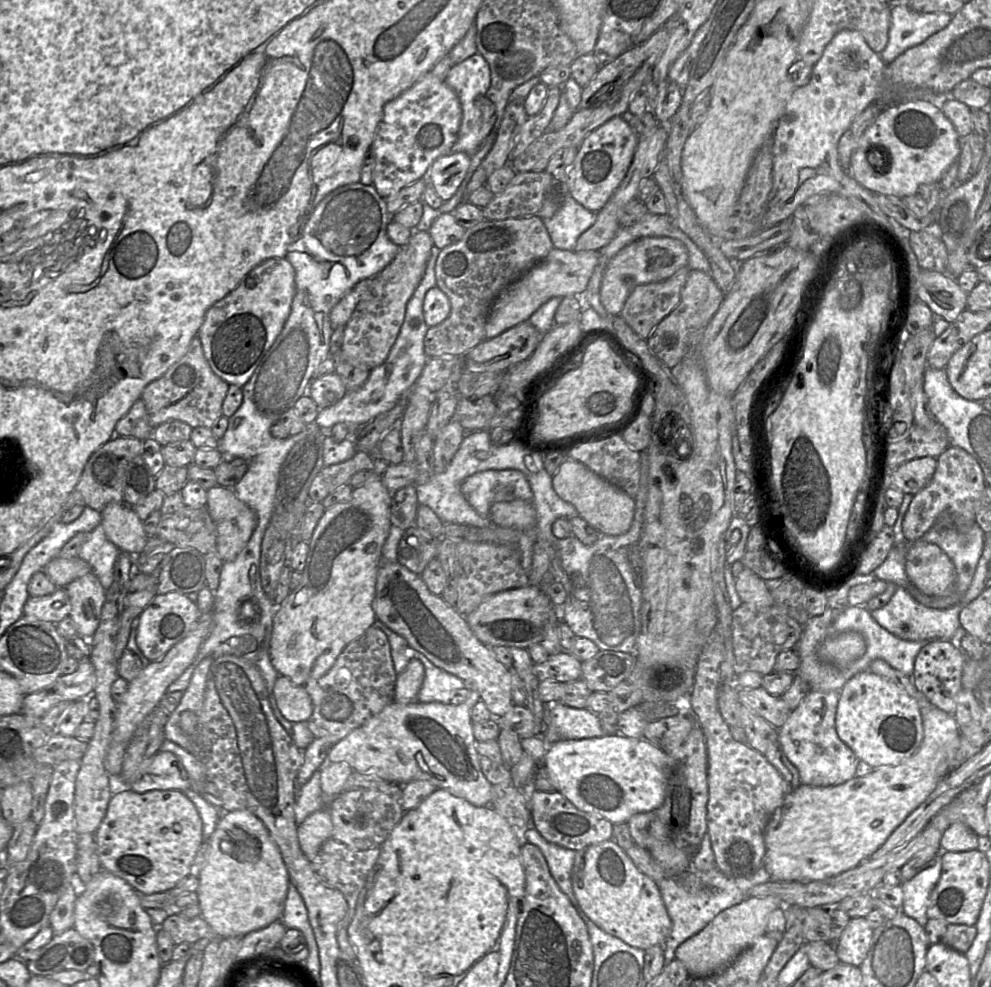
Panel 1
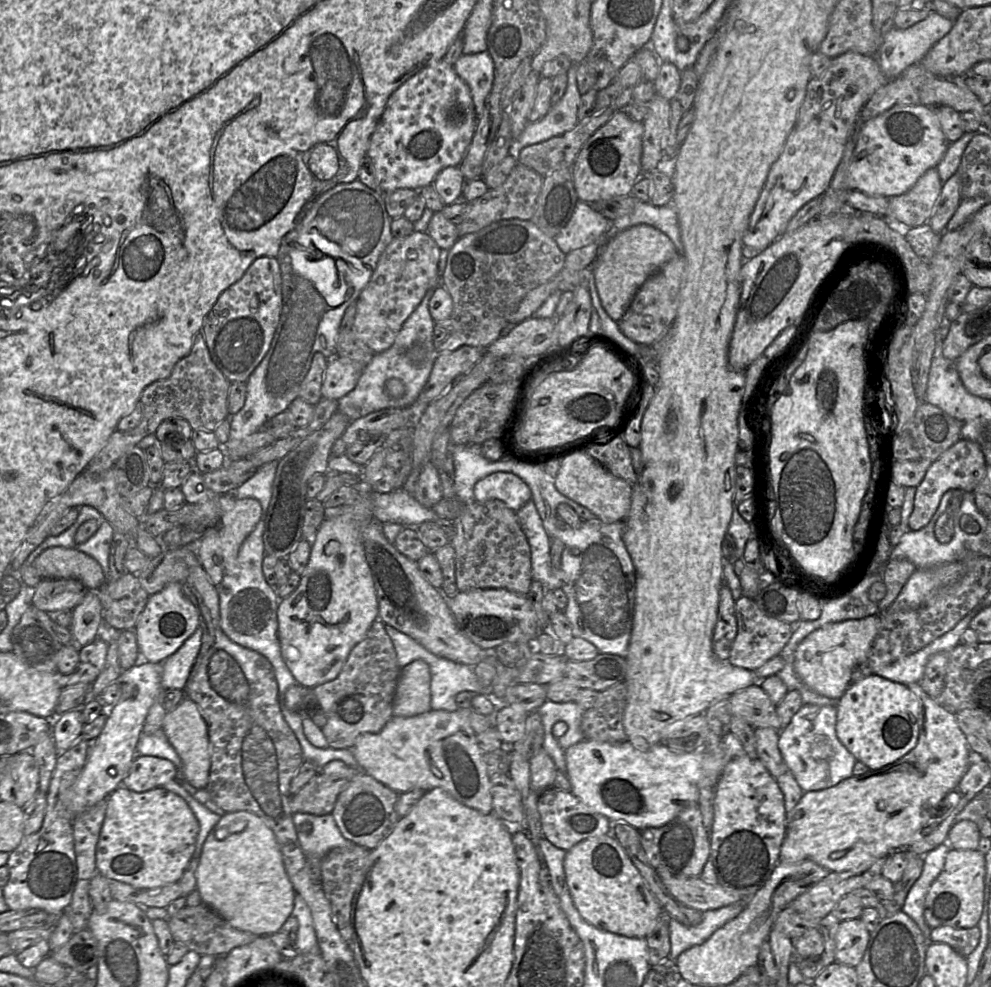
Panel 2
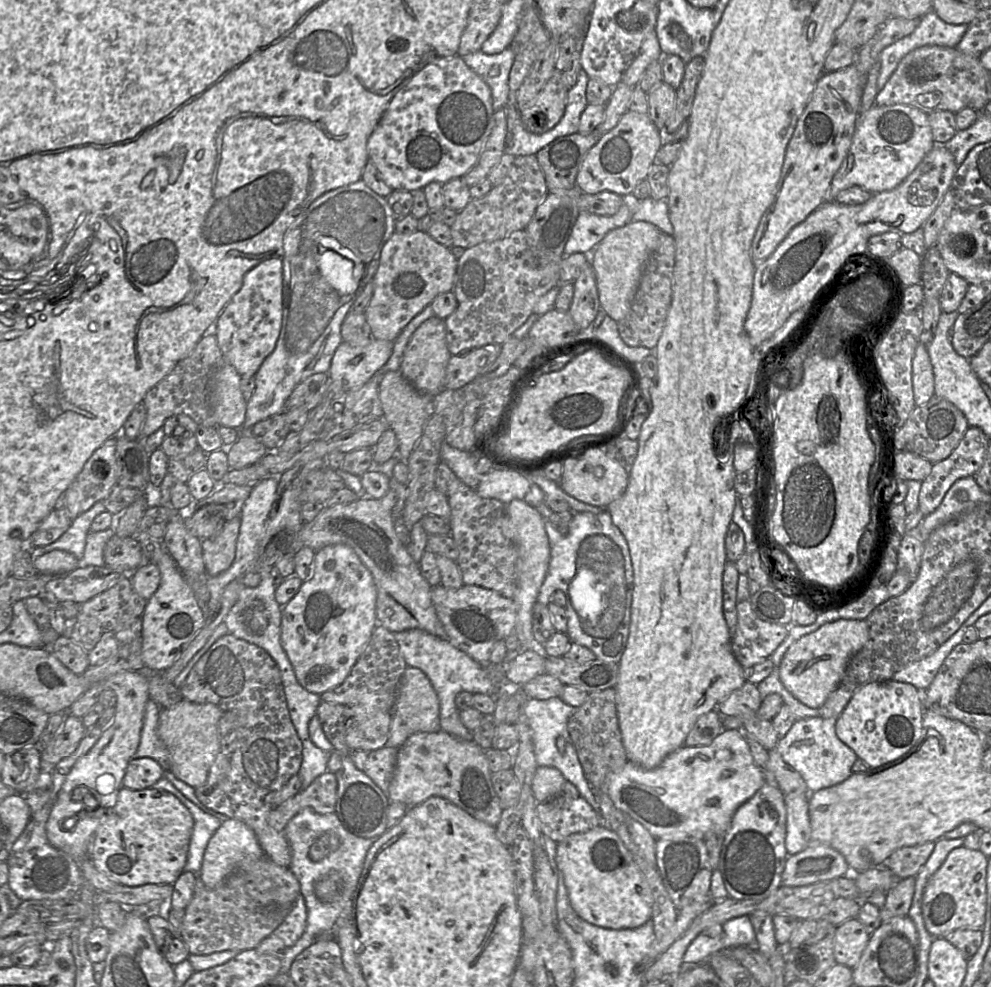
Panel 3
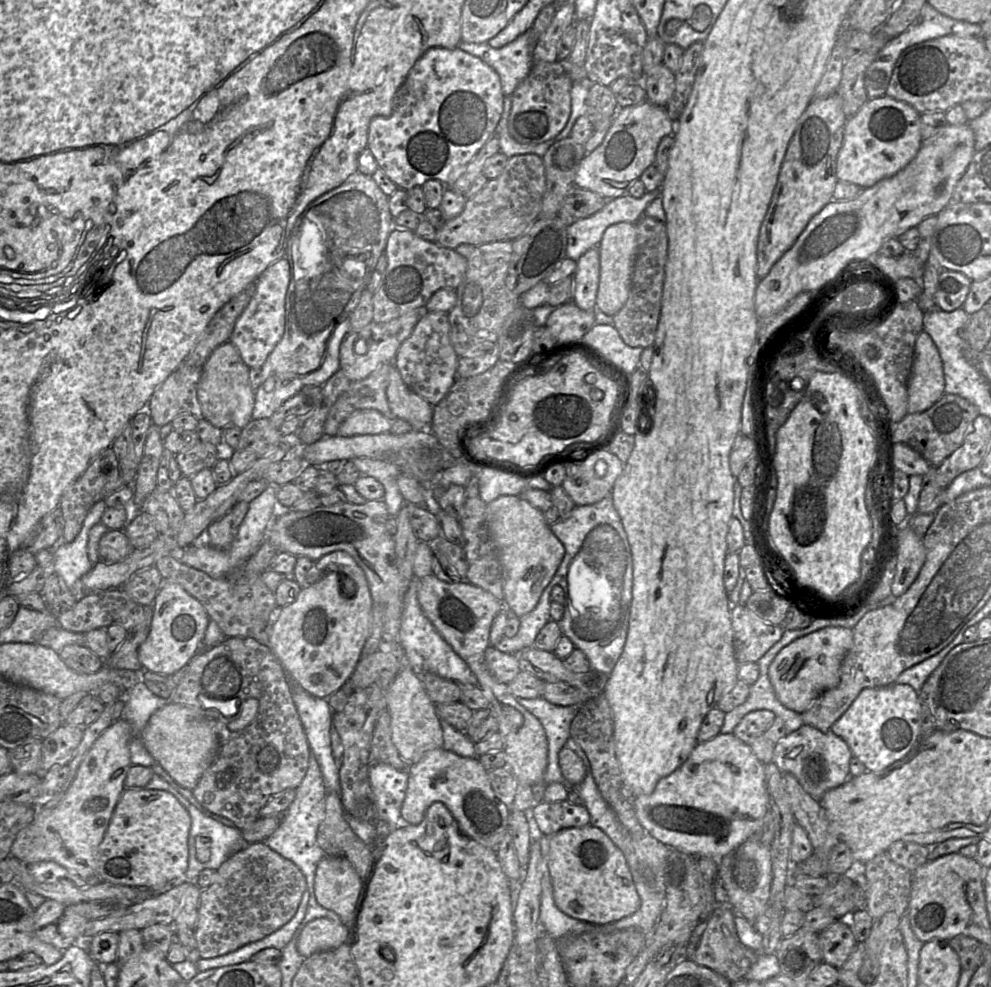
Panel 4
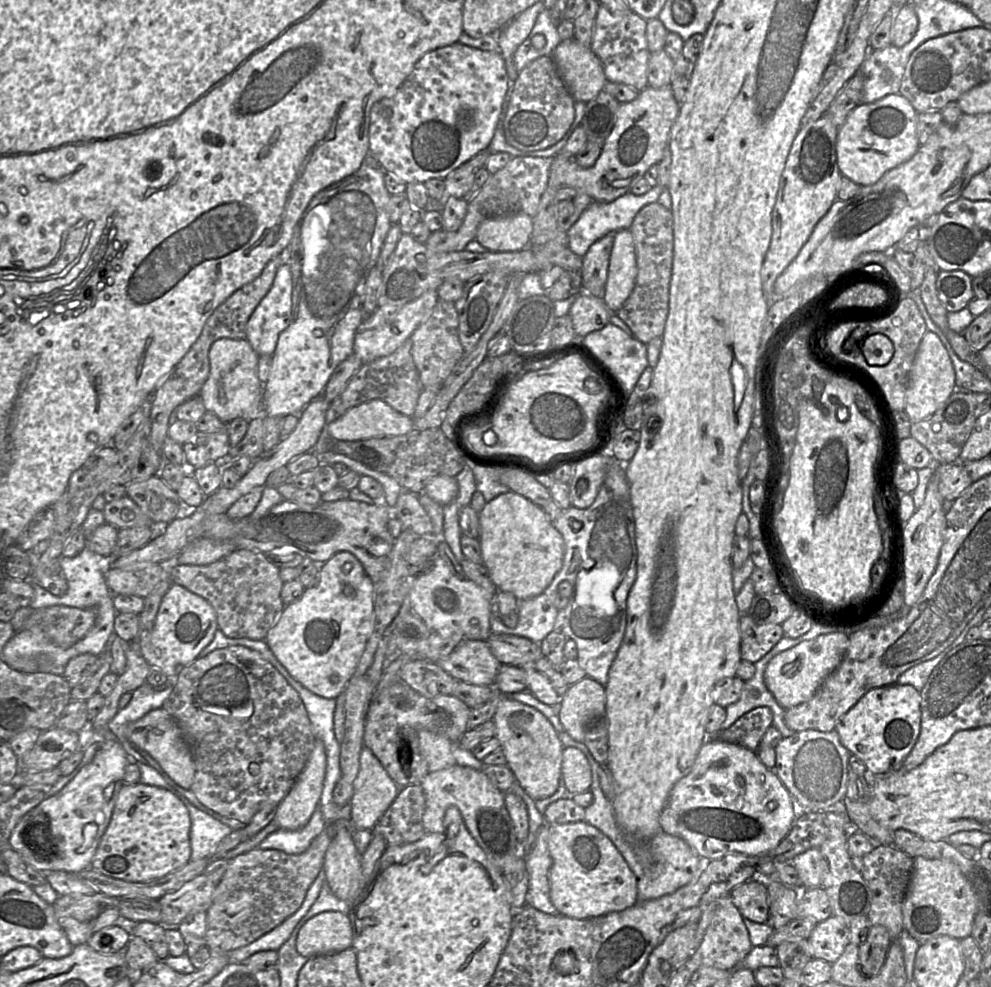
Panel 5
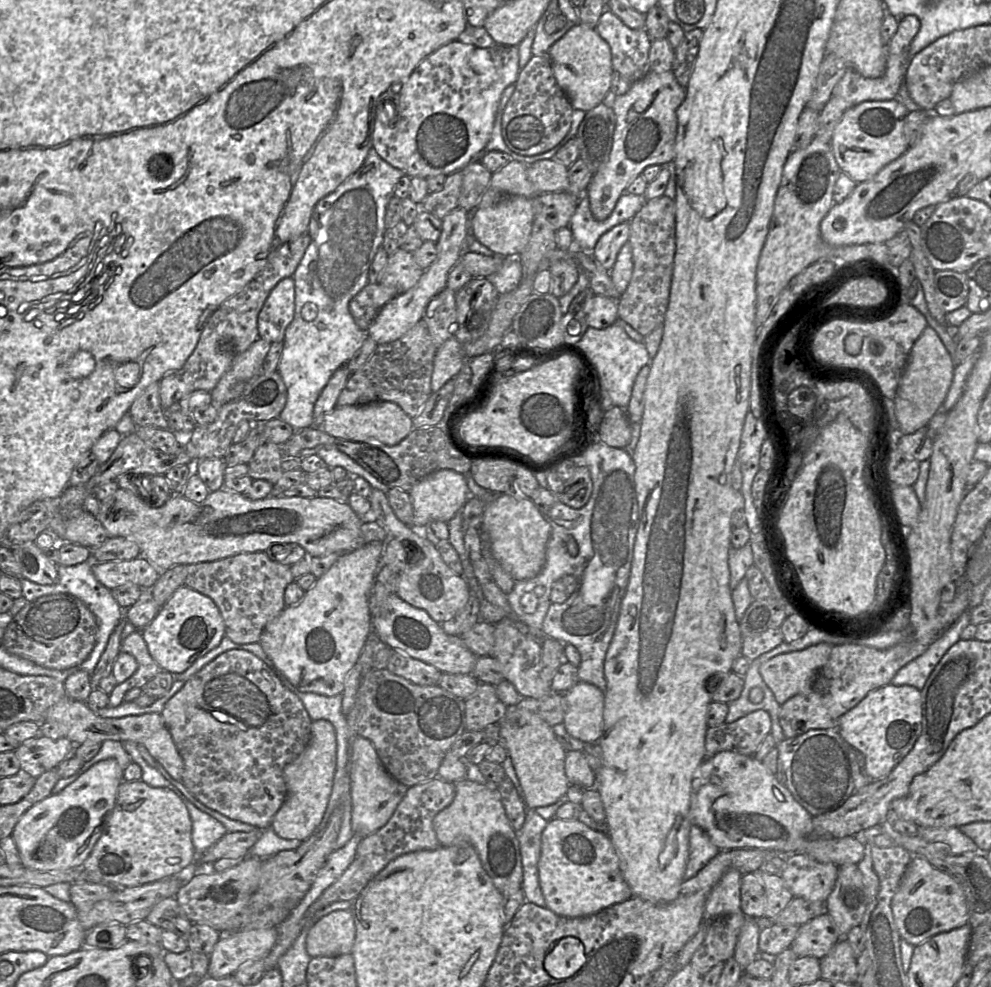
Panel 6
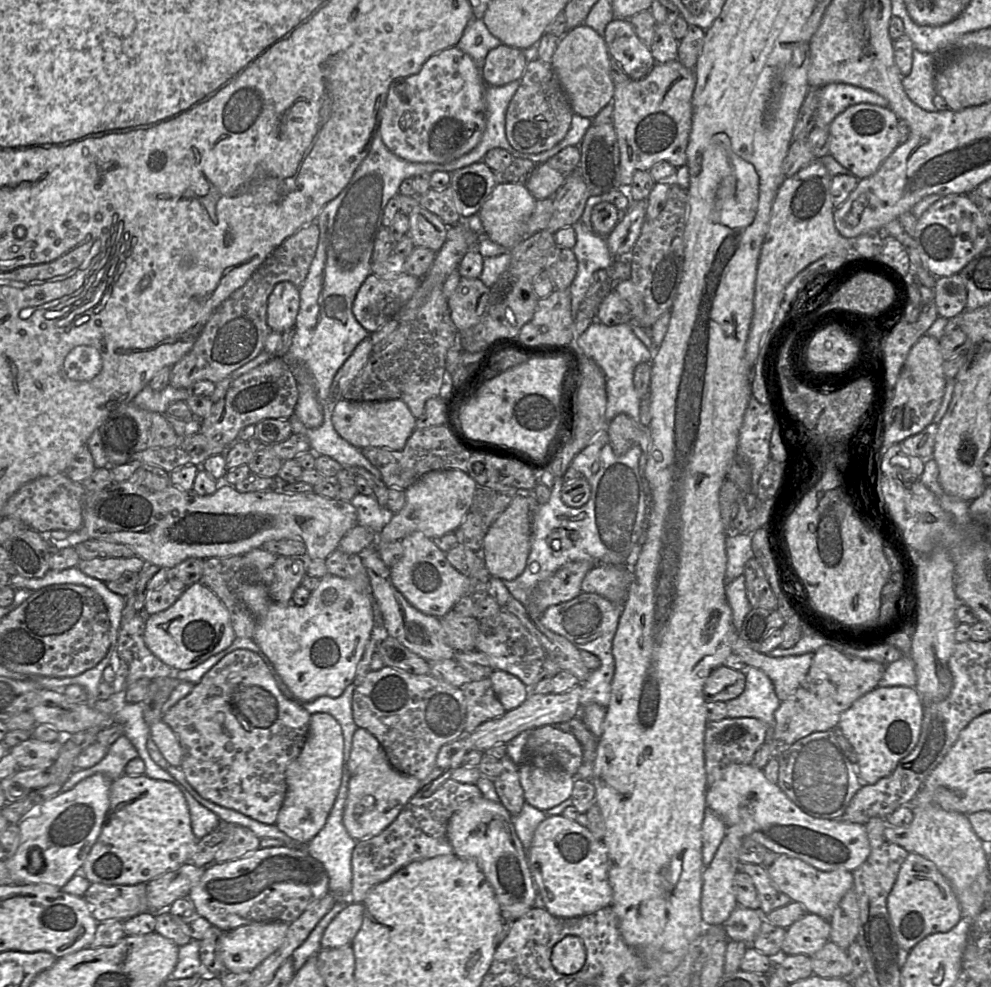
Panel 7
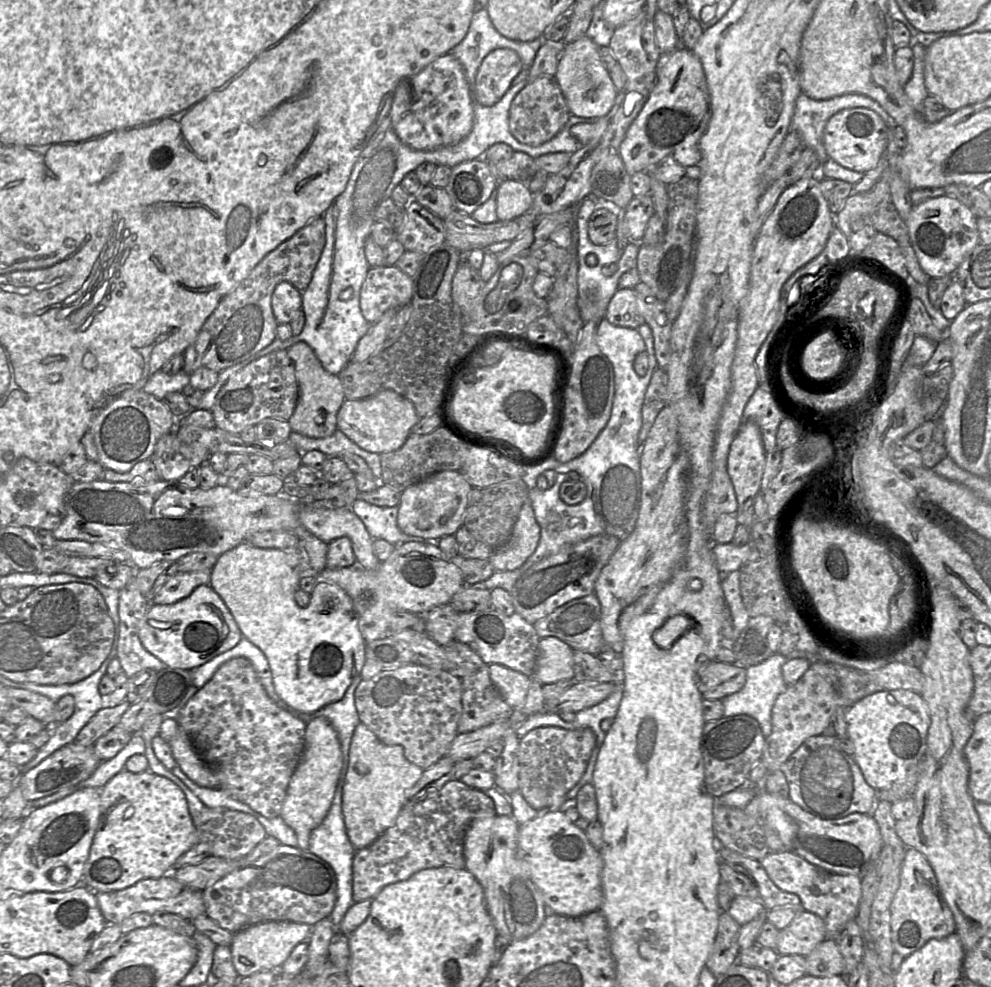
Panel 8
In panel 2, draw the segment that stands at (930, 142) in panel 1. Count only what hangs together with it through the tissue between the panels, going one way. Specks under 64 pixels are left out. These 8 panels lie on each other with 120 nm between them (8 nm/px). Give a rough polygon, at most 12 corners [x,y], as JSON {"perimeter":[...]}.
{"perimeter":[[933,107],[864,122],[847,190],[910,190],[948,145]]}

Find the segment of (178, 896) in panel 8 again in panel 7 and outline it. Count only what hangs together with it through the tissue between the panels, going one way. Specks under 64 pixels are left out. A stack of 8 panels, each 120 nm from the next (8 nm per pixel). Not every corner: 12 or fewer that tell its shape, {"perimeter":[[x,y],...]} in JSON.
{"perimeter":[[146,883],[90,884],[92,917],[126,921],[148,911]]}

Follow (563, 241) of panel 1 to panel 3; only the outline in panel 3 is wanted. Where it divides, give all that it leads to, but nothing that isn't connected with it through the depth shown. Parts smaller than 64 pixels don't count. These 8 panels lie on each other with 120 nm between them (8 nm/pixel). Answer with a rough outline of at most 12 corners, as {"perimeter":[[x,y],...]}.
{"perimeter":[[632,194],[614,215],[579,212],[564,255],[590,255],[609,231],[632,221]]}

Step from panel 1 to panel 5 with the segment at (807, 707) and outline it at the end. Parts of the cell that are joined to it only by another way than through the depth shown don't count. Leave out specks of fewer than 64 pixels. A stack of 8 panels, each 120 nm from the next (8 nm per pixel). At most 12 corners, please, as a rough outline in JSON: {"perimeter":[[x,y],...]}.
{"perimeter":[[803,730],[773,771],[802,812],[843,802],[852,755],[838,733]]}

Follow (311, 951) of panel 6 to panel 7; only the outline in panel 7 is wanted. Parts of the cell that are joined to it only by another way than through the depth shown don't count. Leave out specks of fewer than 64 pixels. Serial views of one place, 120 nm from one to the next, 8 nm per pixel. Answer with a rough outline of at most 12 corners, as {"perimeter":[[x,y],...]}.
{"perimeter":[[351,902],[326,927],[321,949],[351,945],[363,904]]}

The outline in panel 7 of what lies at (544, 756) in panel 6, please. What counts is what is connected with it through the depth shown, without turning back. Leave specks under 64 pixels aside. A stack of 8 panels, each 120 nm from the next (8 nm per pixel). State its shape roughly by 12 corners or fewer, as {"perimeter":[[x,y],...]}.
{"perimeter":[[519,766],[524,800],[545,811],[570,798],[575,777]]}

